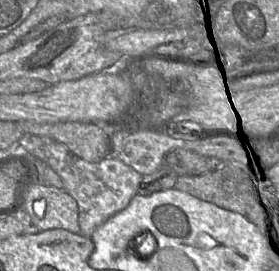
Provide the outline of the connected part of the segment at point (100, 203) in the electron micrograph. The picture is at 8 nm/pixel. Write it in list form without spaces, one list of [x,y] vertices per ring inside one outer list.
[[[24,134],[19,140],[19,151],[46,163],[62,180],[64,190],[77,202],[80,234],[91,237],[94,230],[116,213],[125,209],[137,194],[143,176],[115,156],[95,163],[73,154],[65,145],[47,137]]]

